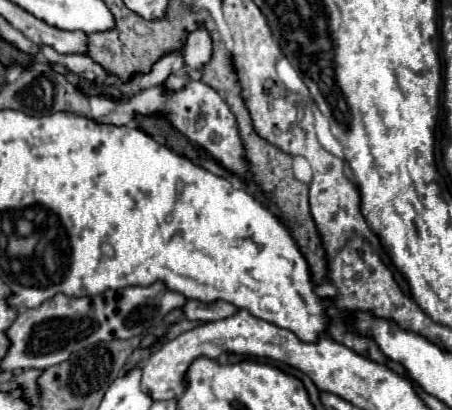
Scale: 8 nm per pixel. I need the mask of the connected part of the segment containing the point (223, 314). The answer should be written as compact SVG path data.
M189 299L183 307L183 313L191 321L221 321L231 315L235 315L239 309L227 301L213 301L213 303L203 303Z

